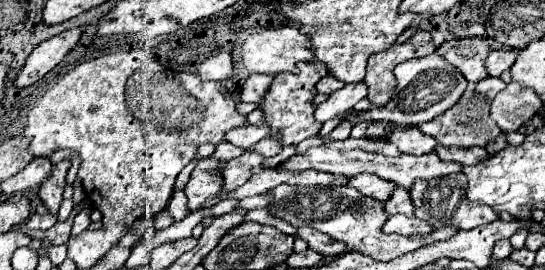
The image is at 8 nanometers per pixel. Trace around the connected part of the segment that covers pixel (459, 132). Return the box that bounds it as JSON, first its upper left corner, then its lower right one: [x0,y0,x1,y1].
[418,83,500,149]

